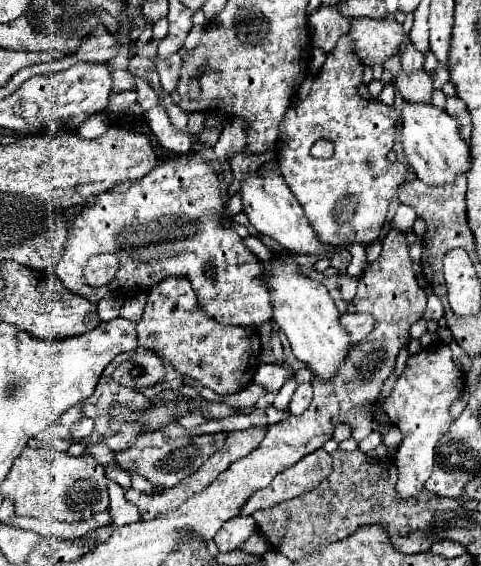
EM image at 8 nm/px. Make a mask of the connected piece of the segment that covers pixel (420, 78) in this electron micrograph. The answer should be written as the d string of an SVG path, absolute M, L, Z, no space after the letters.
M418 69L412 73L402 71L396 77L394 85L404 101L410 101L410 103L430 103L432 101L434 85L424 69Z

